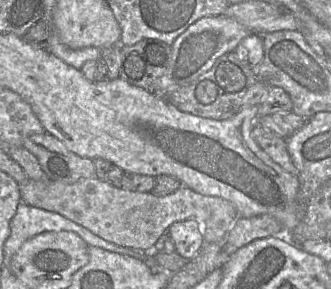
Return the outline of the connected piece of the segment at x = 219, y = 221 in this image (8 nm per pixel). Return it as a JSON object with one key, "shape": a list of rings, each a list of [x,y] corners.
{"shape":[[[85,178],[68,184],[50,179],[29,179],[19,185],[21,201],[34,207],[61,214],[95,235],[116,245],[152,251],[160,236],[178,221],[196,220],[202,229],[204,243],[222,239],[239,215],[234,205],[220,197],[205,196],[181,186],[175,192],[157,196],[114,187],[99,178]]]}

